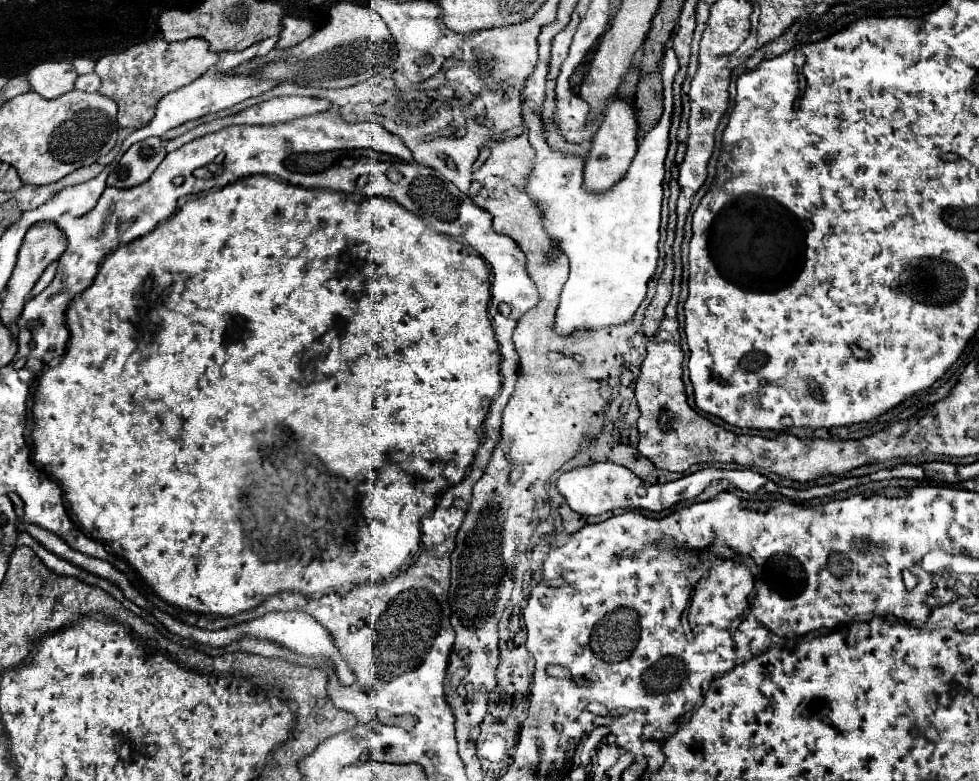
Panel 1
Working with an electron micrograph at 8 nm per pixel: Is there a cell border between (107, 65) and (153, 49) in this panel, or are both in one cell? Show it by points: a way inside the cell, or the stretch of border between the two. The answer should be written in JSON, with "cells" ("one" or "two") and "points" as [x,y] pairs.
{"cells":"one","points":[[106,64],[113,58],[137,50]]}

